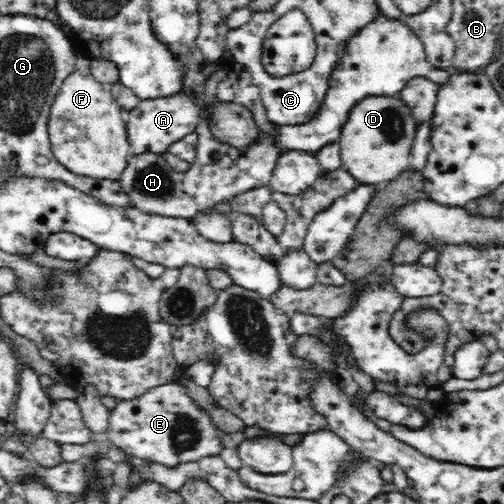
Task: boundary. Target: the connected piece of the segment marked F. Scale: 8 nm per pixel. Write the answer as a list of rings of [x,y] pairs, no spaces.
[[[80,52],[72,74],[64,79],[51,106],[47,129],[53,156],[79,177],[118,181],[130,157],[122,110],[108,85],[94,78],[90,57]]]

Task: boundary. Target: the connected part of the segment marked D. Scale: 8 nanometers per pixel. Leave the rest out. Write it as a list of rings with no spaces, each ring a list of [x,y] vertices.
[[[368,95],[352,106],[339,145],[344,168],[360,184],[377,186],[412,168],[412,147],[418,128],[413,110],[399,96]]]

